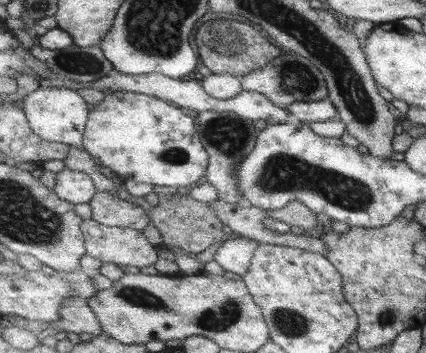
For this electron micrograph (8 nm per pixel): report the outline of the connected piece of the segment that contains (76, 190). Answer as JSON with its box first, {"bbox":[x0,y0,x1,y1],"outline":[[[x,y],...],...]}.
{"bbox":[55,168,97,203],"outline":[[[65,168],[57,175],[55,192],[70,203],[90,203],[97,194],[94,180],[83,171]]]}

